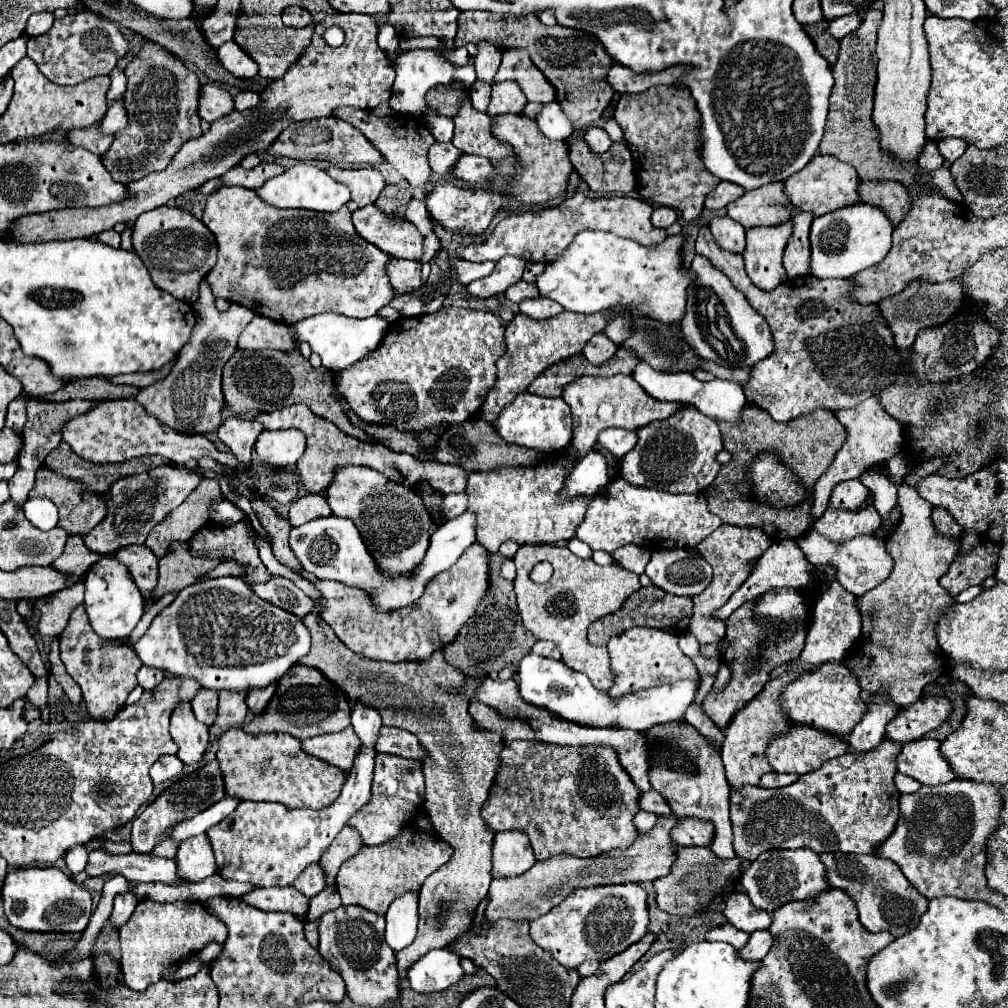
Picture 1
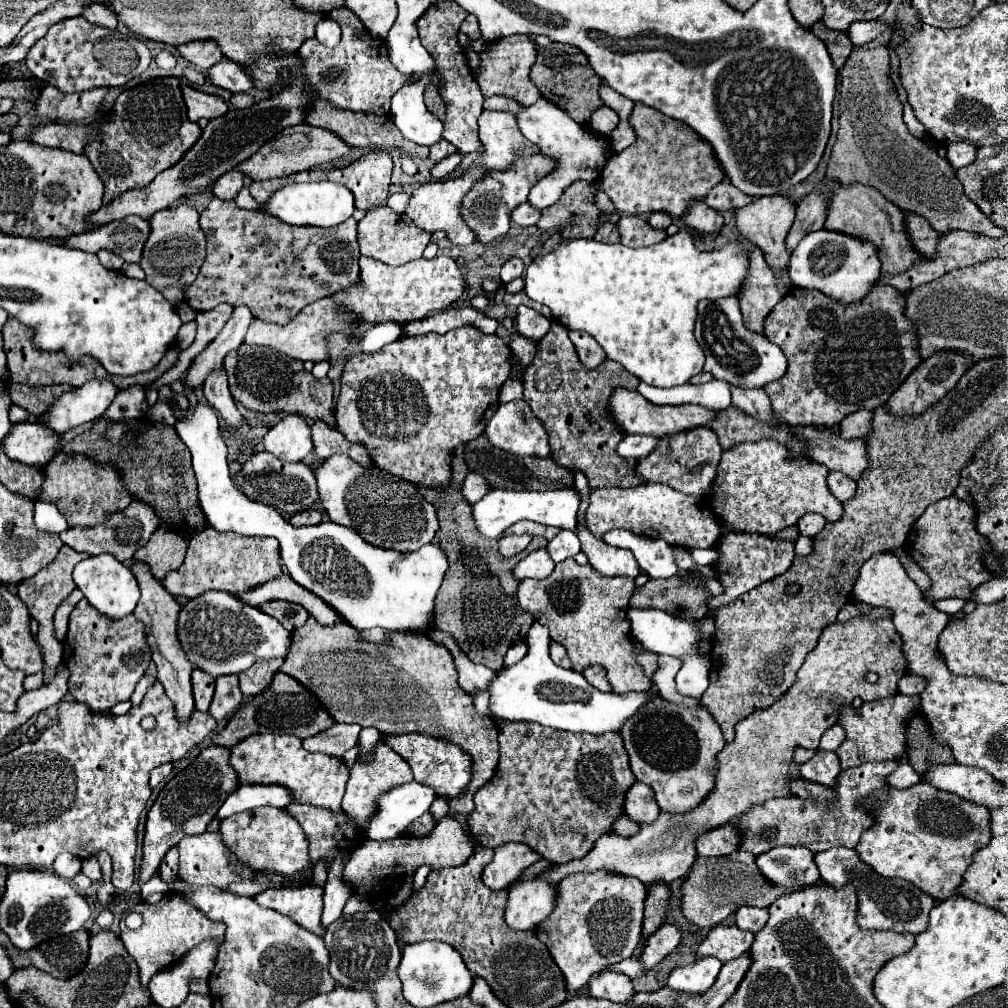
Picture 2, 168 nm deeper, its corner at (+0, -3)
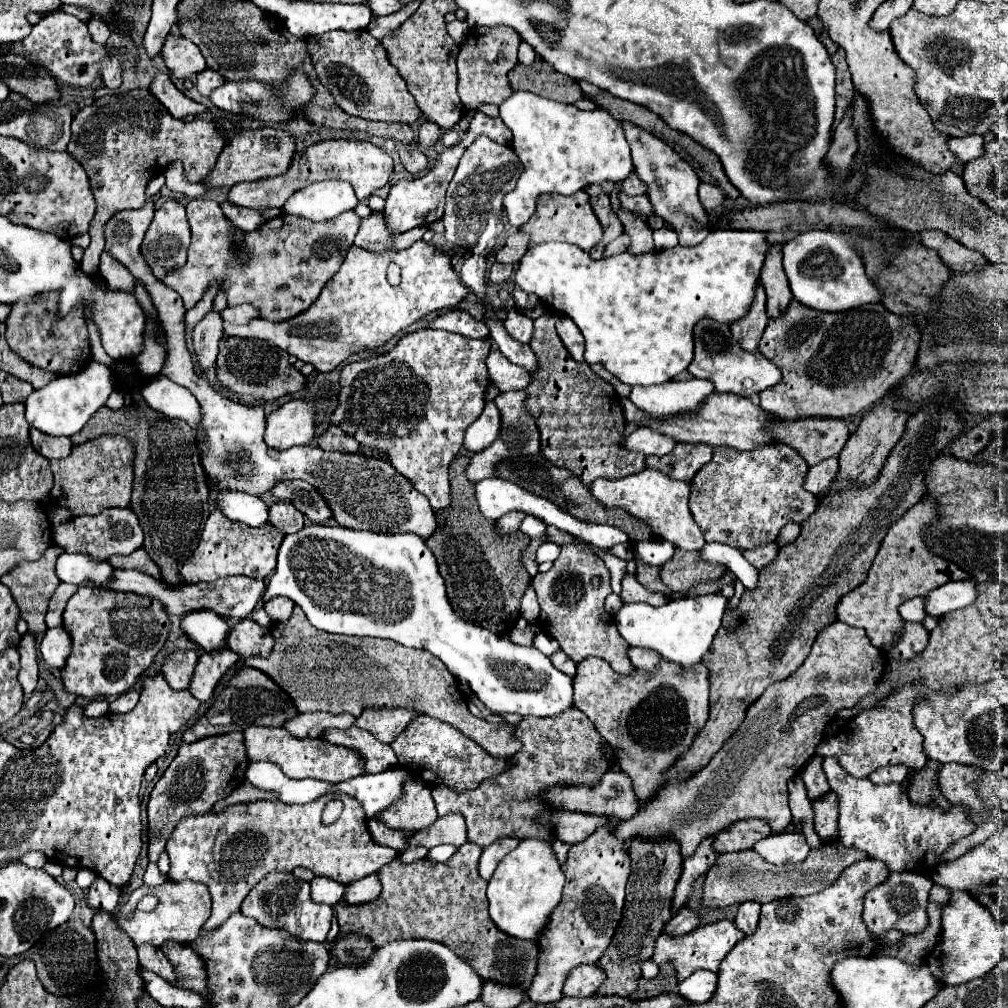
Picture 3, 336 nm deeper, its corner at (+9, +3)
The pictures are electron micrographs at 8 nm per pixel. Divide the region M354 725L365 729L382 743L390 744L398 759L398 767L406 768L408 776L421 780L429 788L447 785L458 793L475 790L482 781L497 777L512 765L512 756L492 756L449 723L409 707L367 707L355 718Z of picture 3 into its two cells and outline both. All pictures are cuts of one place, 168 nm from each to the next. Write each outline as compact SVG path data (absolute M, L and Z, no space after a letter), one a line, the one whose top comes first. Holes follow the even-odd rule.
M409 707L362 709L361 715L355 718L355 727L365 729L382 743L393 743L400 733L403 733L409 723L422 713Z
M425 714L411 721L390 745L398 759L398 767L406 768L408 776L421 780L429 788L447 785L458 793L477 789L482 781L497 777L512 765L512 756L492 756L459 729Z

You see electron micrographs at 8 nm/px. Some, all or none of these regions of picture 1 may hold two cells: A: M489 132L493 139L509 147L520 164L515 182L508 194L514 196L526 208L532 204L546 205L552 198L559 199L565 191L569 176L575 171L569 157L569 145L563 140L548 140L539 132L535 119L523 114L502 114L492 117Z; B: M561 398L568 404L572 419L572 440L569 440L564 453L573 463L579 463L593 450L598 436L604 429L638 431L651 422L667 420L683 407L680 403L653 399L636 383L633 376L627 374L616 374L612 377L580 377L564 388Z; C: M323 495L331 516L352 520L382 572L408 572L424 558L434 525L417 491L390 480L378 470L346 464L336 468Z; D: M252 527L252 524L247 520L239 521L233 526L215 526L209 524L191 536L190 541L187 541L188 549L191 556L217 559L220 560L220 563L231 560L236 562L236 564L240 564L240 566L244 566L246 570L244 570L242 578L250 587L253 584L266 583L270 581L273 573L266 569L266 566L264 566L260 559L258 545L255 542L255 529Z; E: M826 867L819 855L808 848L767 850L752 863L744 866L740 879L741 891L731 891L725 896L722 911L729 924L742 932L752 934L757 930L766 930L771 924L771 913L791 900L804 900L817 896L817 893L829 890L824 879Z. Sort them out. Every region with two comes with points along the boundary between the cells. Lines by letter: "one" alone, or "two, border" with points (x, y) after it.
A: one
B: one
C: one
D: one
E: two, border (743, 890), (757, 907), (763, 908), (770, 913)

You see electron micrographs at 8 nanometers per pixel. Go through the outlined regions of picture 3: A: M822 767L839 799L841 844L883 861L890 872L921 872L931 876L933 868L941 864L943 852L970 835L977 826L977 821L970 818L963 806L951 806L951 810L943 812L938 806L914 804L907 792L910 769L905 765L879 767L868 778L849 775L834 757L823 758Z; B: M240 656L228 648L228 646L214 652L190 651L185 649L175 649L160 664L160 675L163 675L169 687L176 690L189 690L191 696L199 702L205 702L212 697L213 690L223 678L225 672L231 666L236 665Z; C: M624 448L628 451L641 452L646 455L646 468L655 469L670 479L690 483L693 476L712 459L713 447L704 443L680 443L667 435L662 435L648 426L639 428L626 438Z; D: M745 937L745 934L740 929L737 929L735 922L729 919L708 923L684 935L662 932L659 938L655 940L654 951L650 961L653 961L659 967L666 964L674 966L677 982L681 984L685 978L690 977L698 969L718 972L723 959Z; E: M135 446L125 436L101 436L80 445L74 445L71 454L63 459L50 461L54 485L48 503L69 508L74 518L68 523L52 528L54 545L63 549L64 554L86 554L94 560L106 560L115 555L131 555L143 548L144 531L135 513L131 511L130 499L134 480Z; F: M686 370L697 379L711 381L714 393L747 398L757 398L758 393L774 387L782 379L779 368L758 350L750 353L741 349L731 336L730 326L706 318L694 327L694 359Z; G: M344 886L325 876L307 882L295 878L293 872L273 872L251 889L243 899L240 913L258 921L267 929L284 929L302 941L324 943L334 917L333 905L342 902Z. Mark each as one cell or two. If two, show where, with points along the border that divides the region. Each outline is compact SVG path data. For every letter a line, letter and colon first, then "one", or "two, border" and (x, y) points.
A: two, border (867, 778), (875, 784), (894, 782), (905, 785)
B: two, border (199, 653), (193, 671), (188, 689)
C: two, border (679, 442), (666, 454), (646, 456)
D: one
E: two, border (129, 508), (104, 508), (97, 514), (74, 517)
F: one
G: two, border (310, 882), (310, 897), (316, 902), (332, 906)

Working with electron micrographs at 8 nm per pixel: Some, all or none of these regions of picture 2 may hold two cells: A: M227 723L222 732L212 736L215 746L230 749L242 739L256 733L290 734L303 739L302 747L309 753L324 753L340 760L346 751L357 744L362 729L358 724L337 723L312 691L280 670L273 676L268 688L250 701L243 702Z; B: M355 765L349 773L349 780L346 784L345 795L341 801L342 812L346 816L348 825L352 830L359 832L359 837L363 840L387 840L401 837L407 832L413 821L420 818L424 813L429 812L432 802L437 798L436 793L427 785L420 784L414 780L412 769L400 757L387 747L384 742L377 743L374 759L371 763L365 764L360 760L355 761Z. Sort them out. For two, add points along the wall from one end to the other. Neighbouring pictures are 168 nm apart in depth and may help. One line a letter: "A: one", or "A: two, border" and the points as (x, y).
A: two, border (336, 723), (317, 734), (303, 739)
B: two, border (413, 780), (394, 786), (376, 801), (376, 808), (367, 828), (368, 838)

